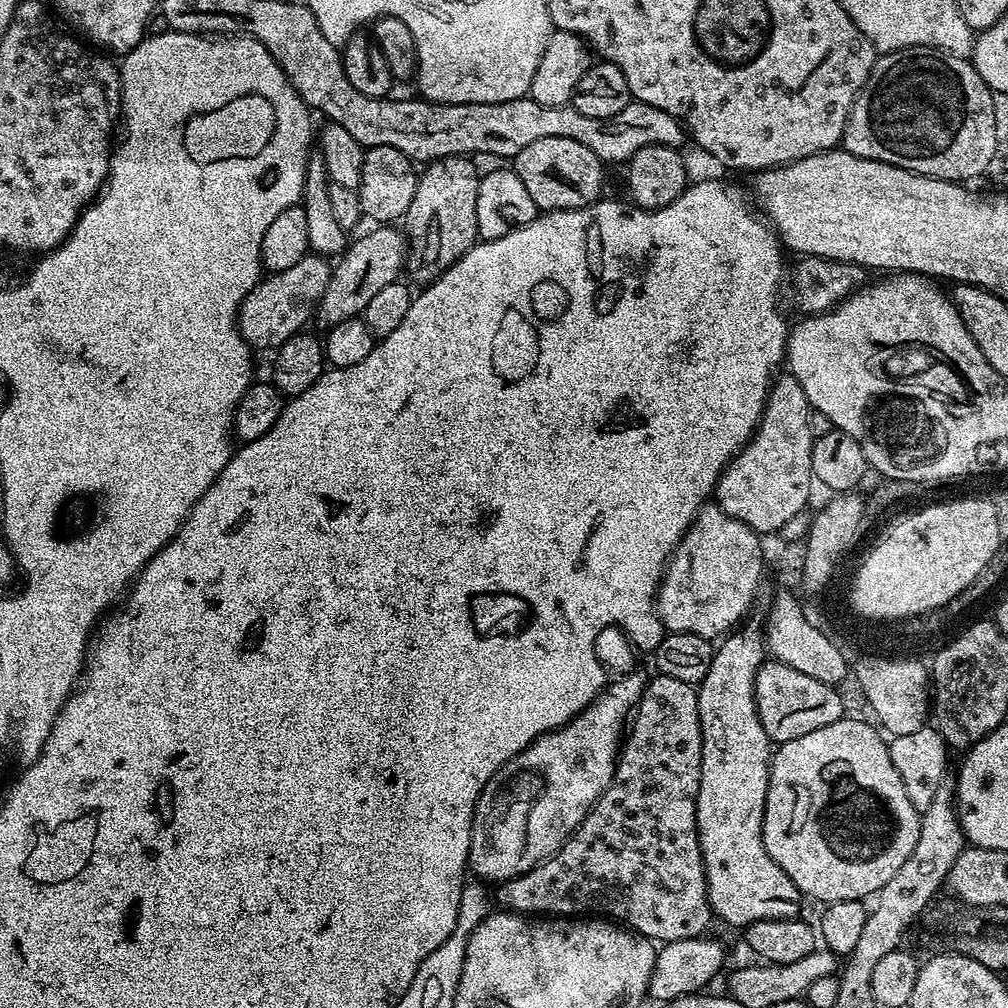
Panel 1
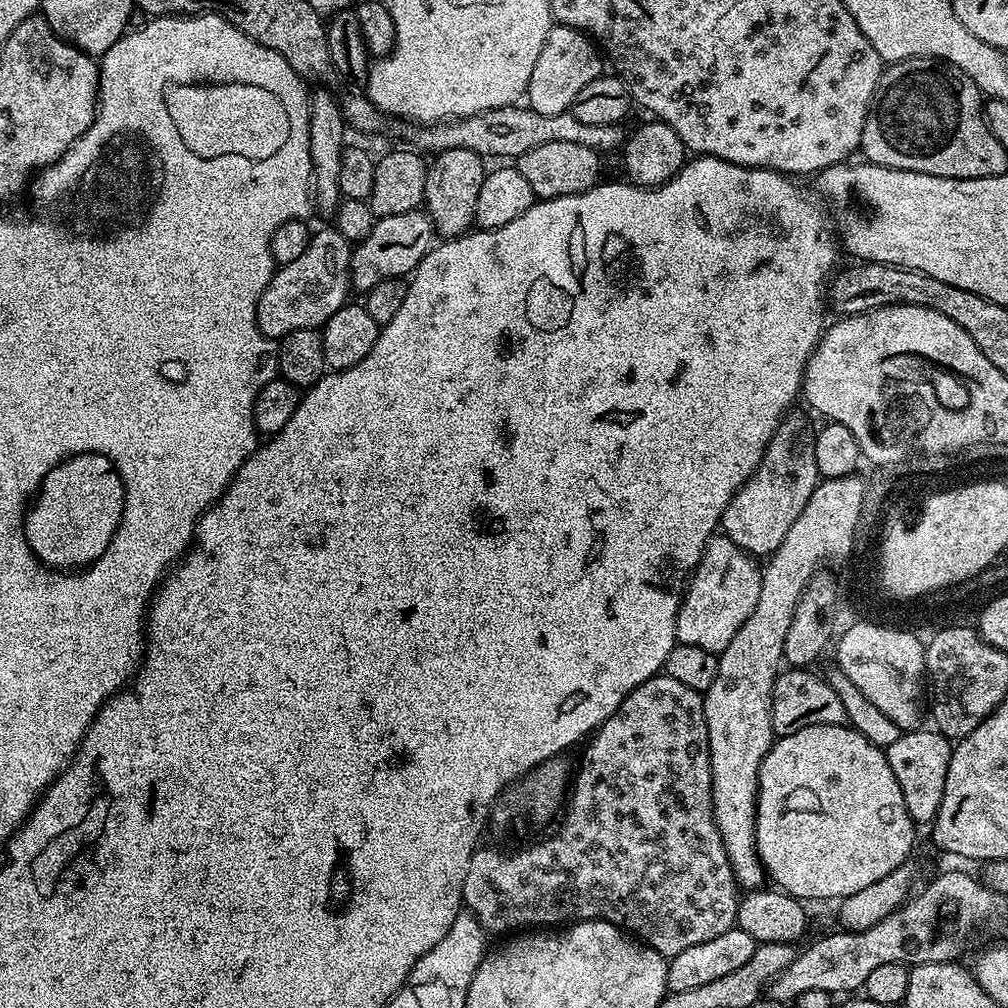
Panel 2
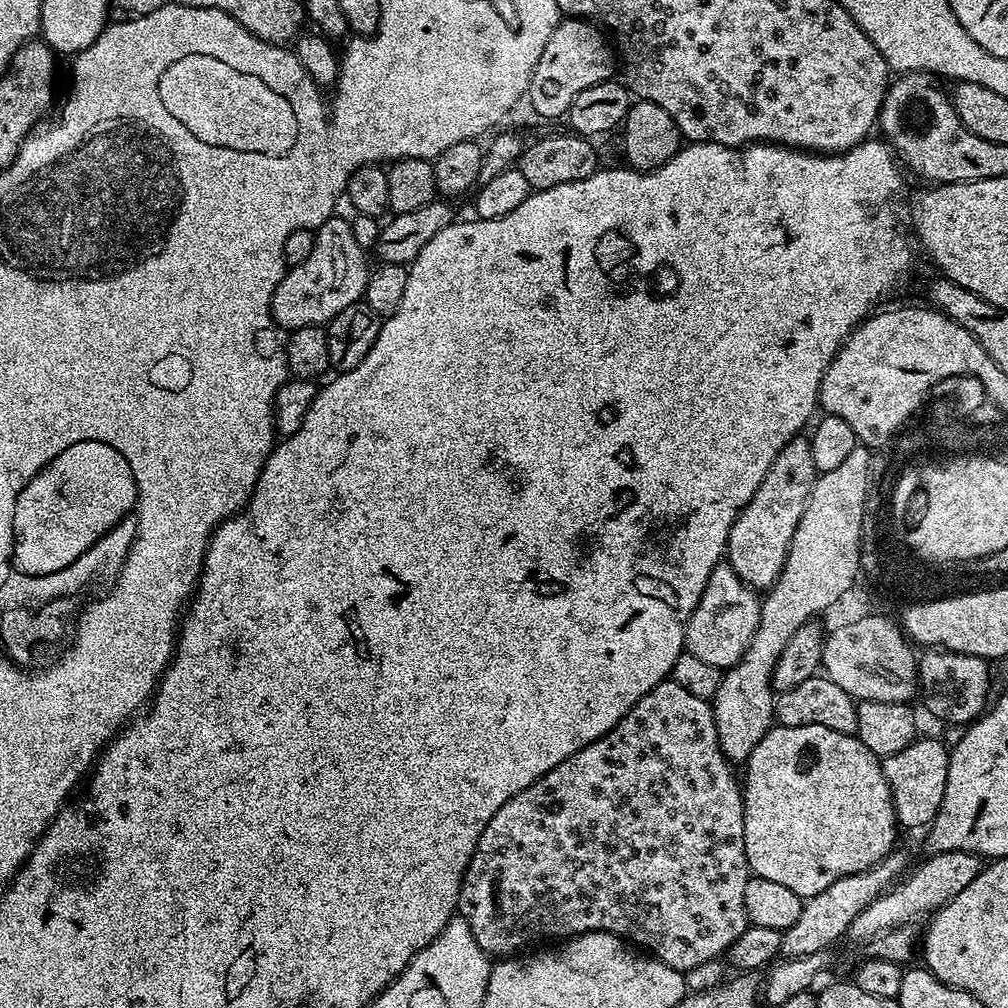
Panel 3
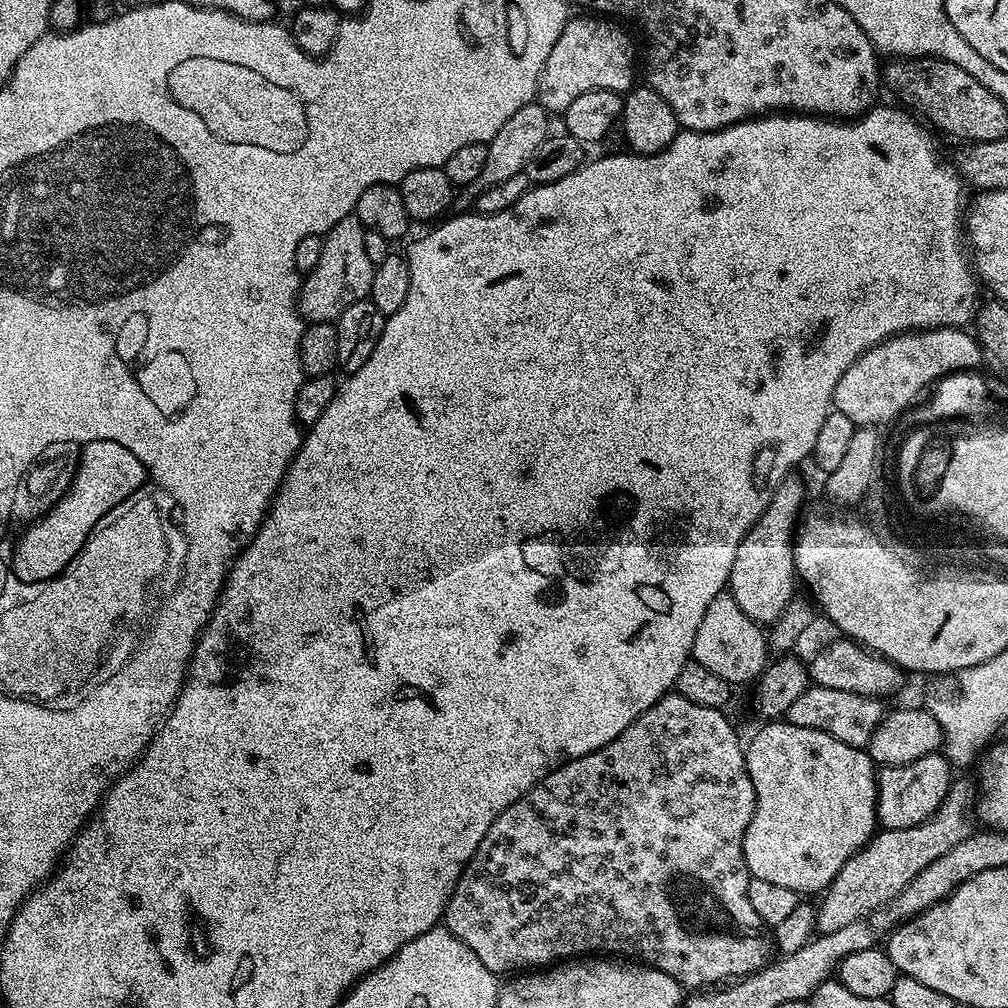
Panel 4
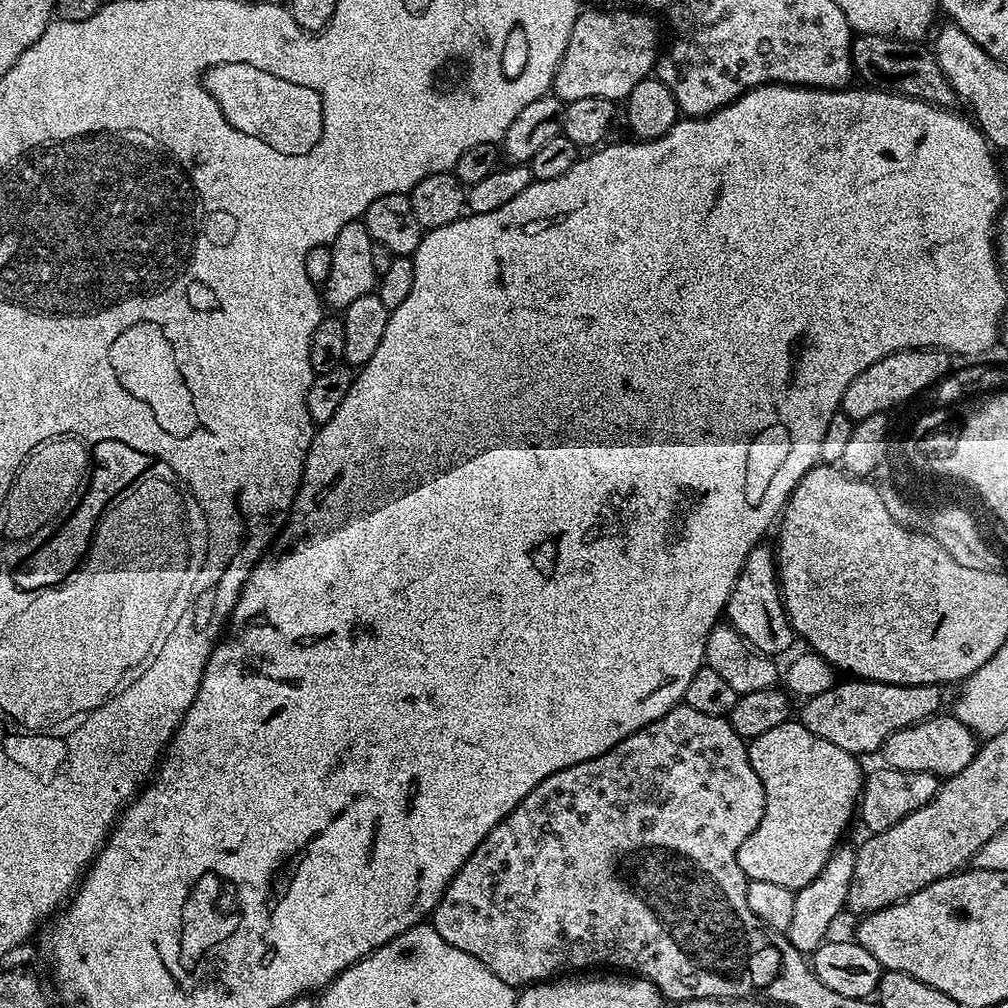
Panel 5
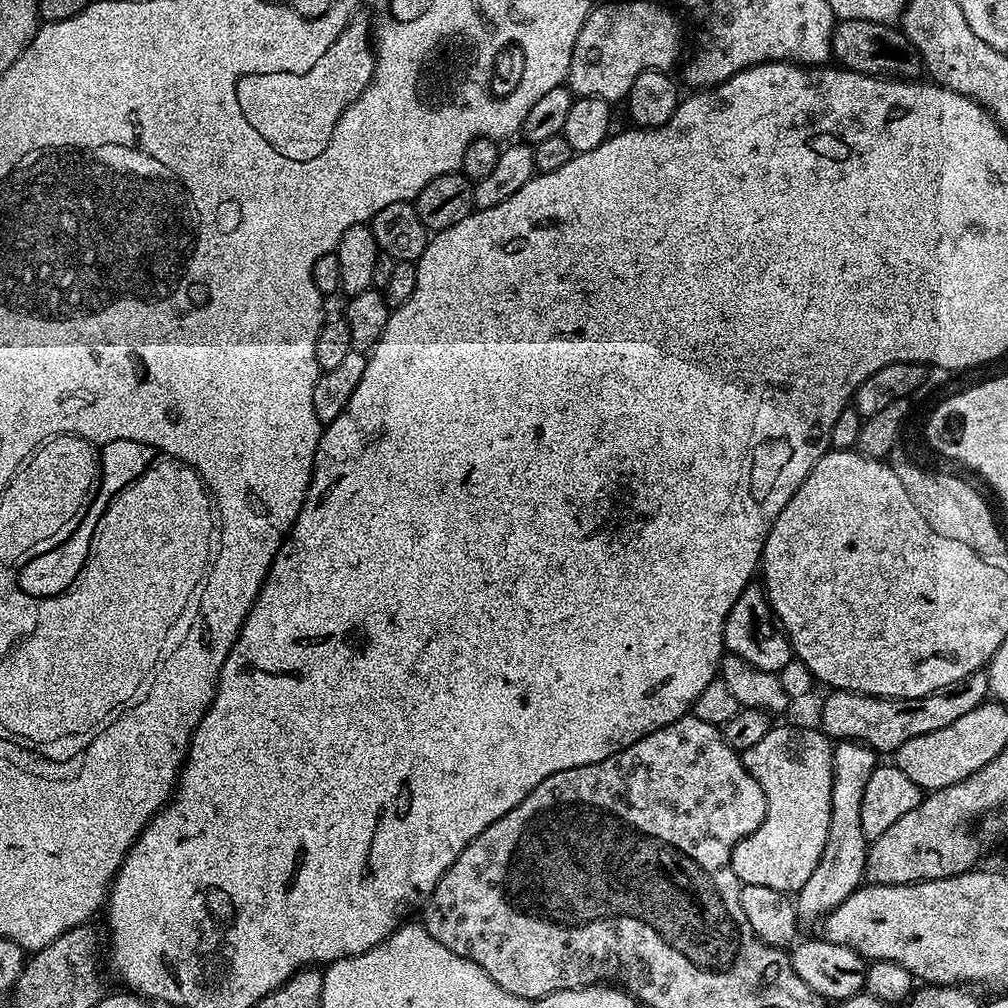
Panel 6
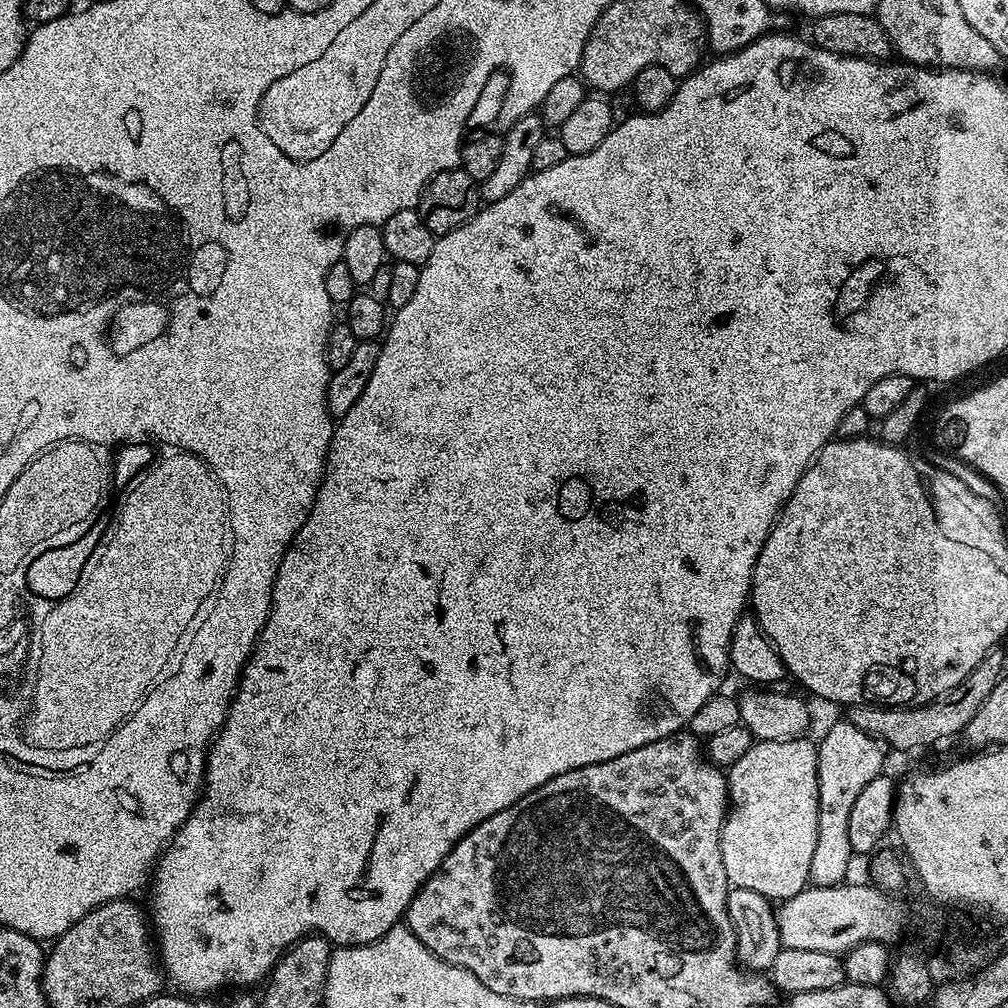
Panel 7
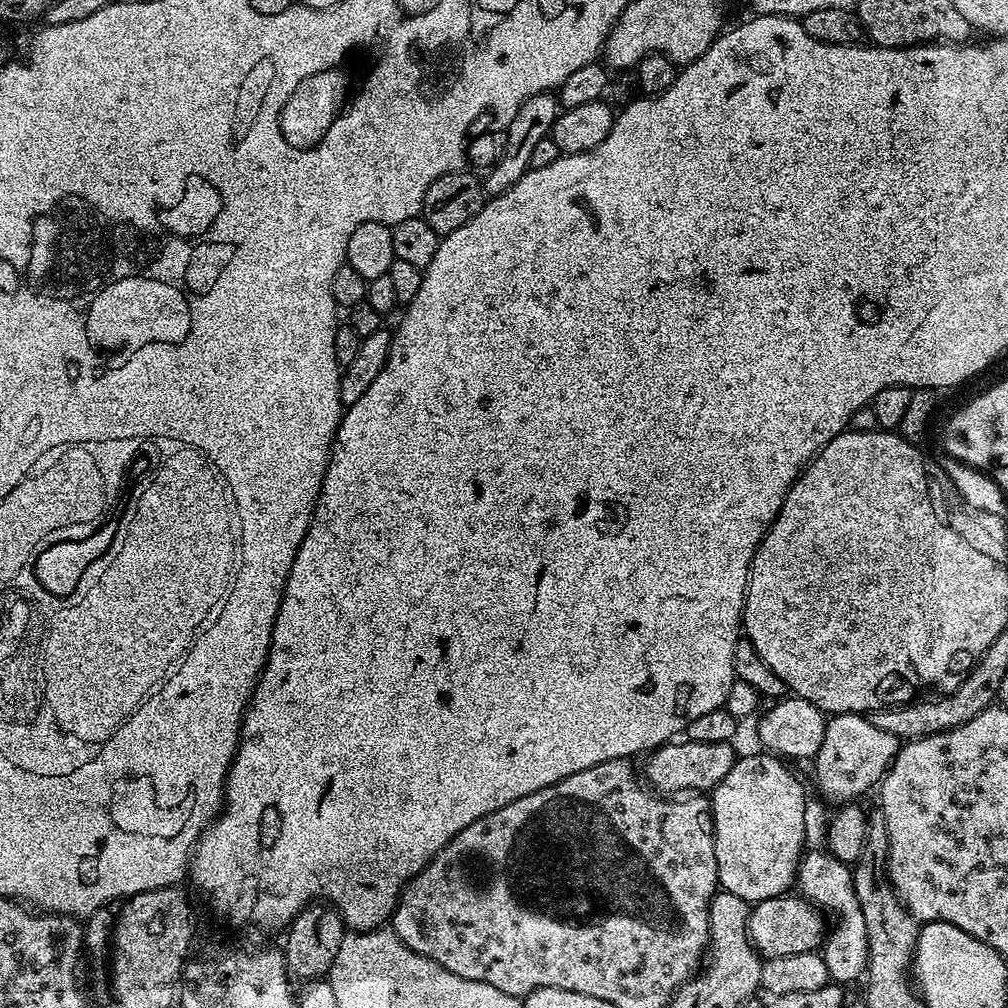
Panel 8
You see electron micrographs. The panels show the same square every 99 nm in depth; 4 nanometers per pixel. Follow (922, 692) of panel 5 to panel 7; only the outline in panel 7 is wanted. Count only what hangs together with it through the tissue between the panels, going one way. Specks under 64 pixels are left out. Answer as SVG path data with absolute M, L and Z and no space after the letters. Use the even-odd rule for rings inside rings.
M993 650L986 654L986 658L982 658L982 662L978 662L976 669L961 684L945 692L942 699L937 698L926 704L915 706L853 704L847 709L846 718L851 724L858 726L858 730L866 730L866 734L878 738L889 749L897 748L900 752L908 752L911 748L928 748L931 744L938 743L939 740L948 740L951 736L956 735L957 737L963 733L965 726L974 718L974 714L978 714L978 710L982 710L982 702L986 702L986 698L990 698L990 690L994 690L994 686L1000 681L1001 676L1005 675L1005 672L1003 654L1000 653L1000 650Z

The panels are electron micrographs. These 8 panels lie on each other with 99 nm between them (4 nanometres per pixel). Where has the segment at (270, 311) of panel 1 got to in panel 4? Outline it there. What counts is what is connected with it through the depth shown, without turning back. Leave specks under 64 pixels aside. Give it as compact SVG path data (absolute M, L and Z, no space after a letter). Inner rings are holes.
M355 214L342 218L324 236L318 266L303 277L298 297L298 311L308 324L330 324L340 317L346 306L365 299L370 290L373 264L366 255L365 229Z

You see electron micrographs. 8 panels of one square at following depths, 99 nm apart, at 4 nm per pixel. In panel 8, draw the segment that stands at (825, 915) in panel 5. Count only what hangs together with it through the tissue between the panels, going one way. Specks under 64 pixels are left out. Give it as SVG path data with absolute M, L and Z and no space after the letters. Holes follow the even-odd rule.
M838 712L827 717L828 725L826 734L822 738L822 746L818 746L818 754L814 758L816 764L816 784L820 792L828 800L840 800L836 802L856 802L863 792L873 791L874 786L879 785L884 779L884 773L892 765L892 759L900 751L901 741L894 734L886 734L886 730L874 726L867 715L858 712Z

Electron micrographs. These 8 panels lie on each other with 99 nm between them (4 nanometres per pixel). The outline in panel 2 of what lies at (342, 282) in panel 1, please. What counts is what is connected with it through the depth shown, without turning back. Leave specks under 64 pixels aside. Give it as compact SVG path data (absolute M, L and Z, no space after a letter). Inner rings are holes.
M420 208L406 214L379 217L370 234L366 234L366 238L359 240L352 249L352 261L348 271L351 287L355 291L357 288L360 294L366 294L374 286L378 286L378 282L404 278L415 273L422 258L433 247L432 236L434 237L432 220L427 211Z

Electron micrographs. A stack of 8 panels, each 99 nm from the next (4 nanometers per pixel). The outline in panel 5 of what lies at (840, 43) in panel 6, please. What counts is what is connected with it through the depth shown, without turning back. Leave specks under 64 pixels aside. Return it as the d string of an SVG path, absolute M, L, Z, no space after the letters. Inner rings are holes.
M869 32L857 35L852 41L852 71L861 76L863 83L881 90L897 92L915 100L937 104L939 108L951 109L958 97L942 74L935 55L924 49L925 45L911 40L895 40Z

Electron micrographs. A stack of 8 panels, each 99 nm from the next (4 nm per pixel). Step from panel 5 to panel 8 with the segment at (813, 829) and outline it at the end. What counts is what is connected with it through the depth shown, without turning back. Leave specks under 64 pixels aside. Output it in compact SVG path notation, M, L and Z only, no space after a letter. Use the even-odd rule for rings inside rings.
M741 755L730 774L710 792L719 887L738 894L749 905L785 895L796 884L796 869L806 848L804 788L781 757L763 755Z

